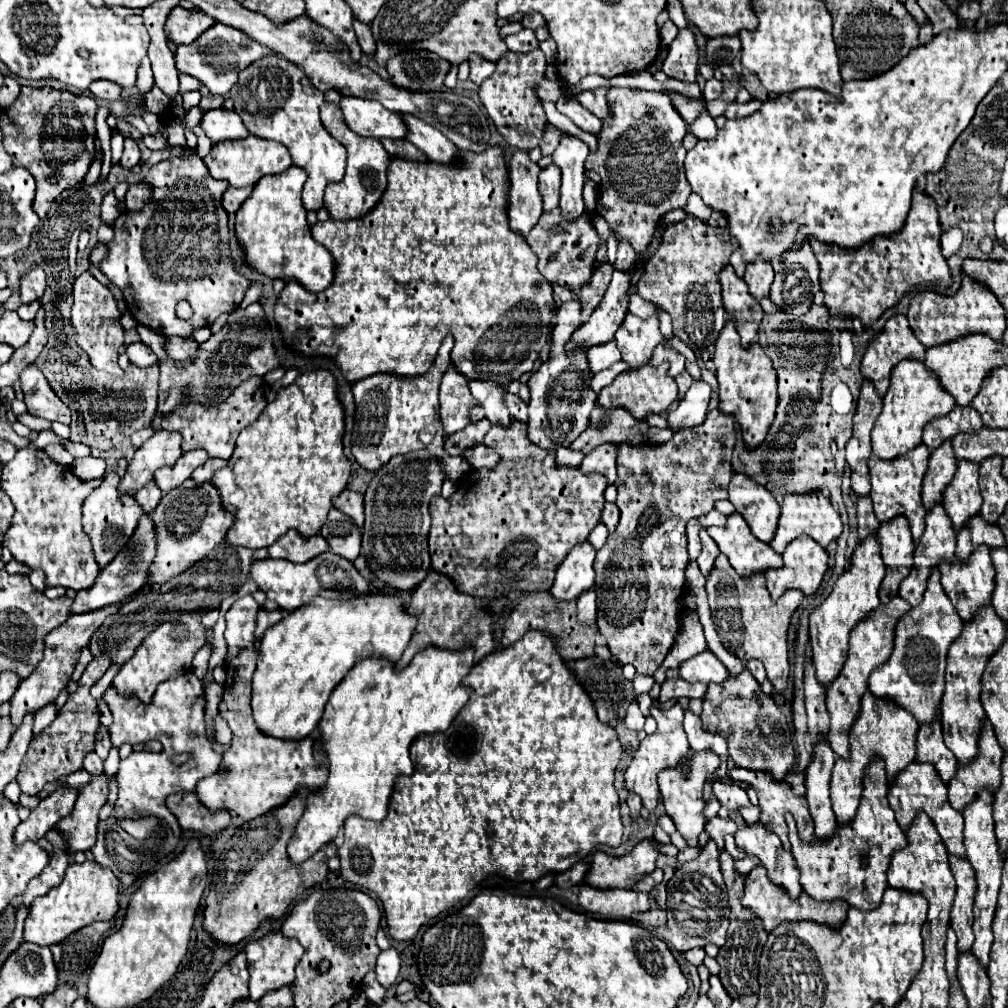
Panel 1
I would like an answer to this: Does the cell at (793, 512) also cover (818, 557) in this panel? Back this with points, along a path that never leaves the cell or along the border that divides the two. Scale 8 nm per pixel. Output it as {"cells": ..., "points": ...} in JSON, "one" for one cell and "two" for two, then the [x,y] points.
{"cells":"two","points":[[782,555],[787,545],[801,535],[811,536],[811,539],[816,540],[818,544],[821,544],[821,547],[826,549]]}

